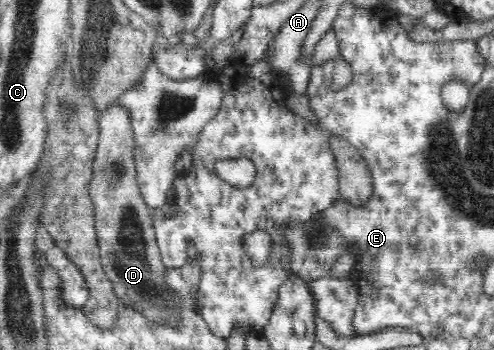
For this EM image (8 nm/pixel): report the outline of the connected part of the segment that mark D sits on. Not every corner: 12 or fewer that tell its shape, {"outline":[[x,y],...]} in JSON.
{"outline":[[129,112],[99,115],[88,190],[114,294],[175,325]]}

